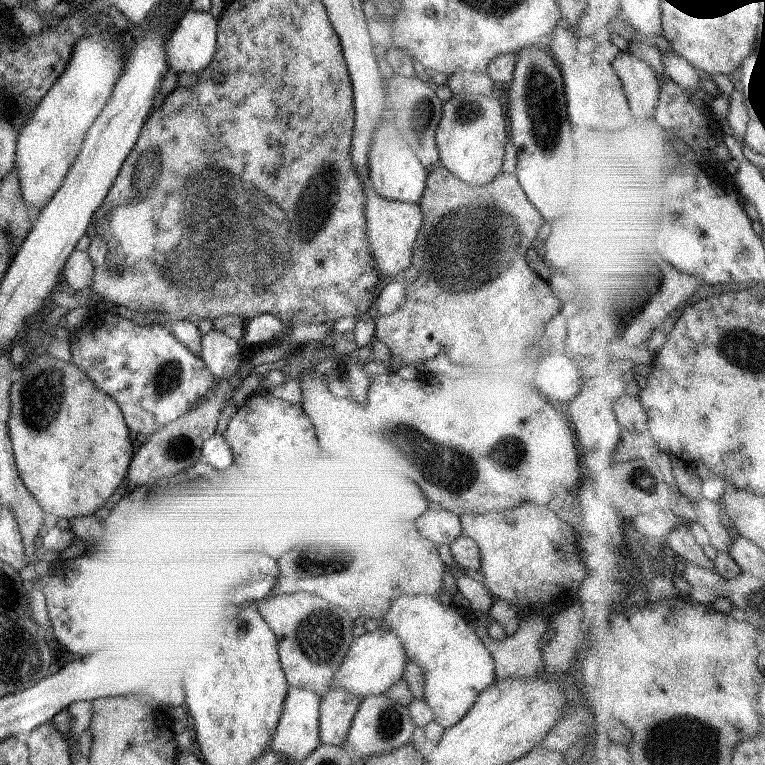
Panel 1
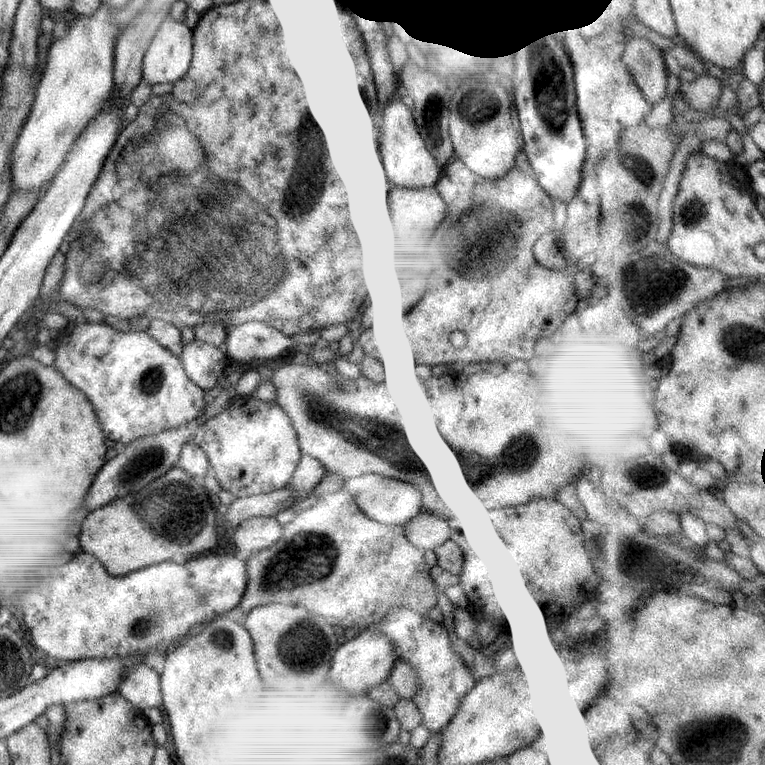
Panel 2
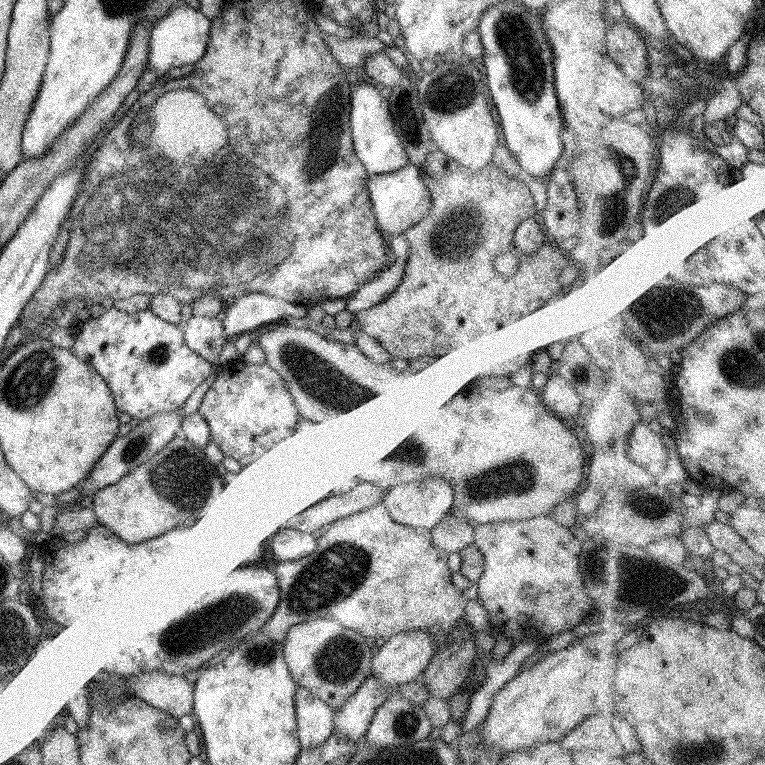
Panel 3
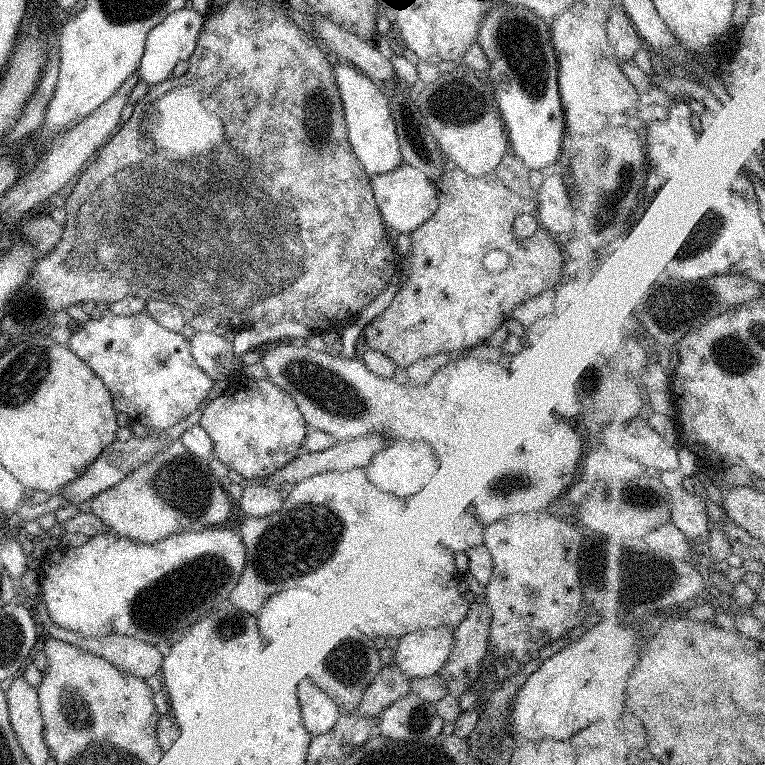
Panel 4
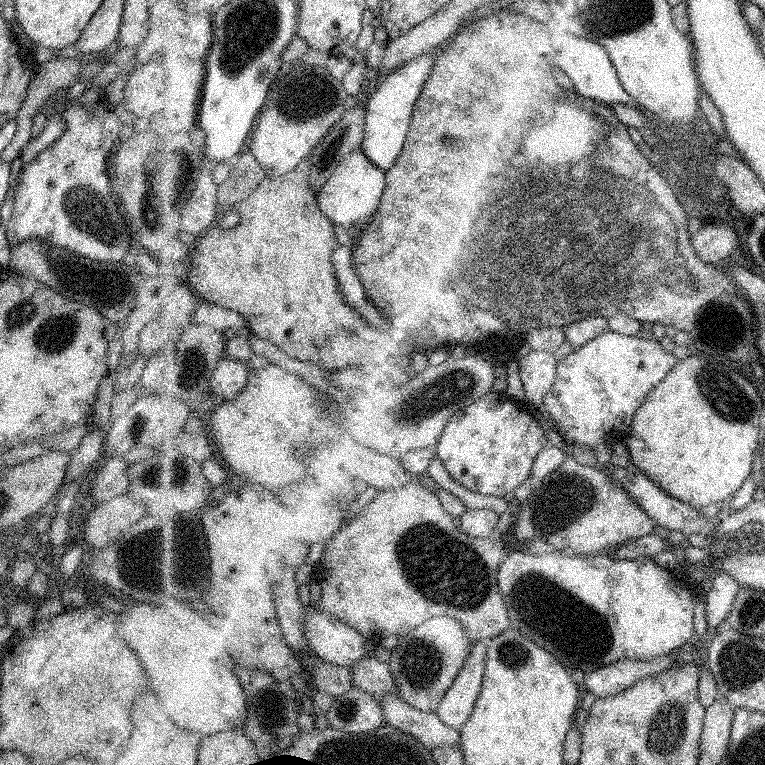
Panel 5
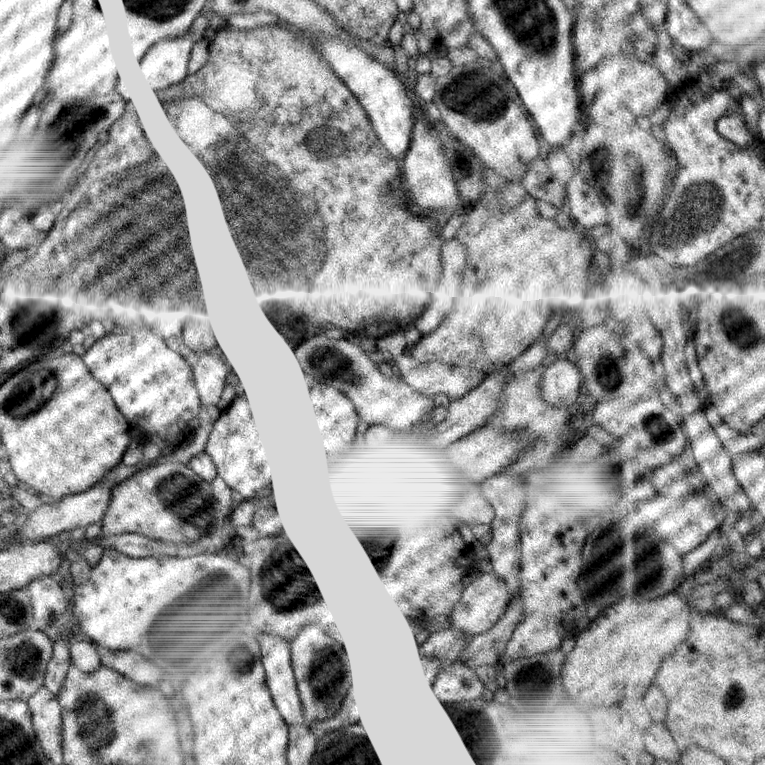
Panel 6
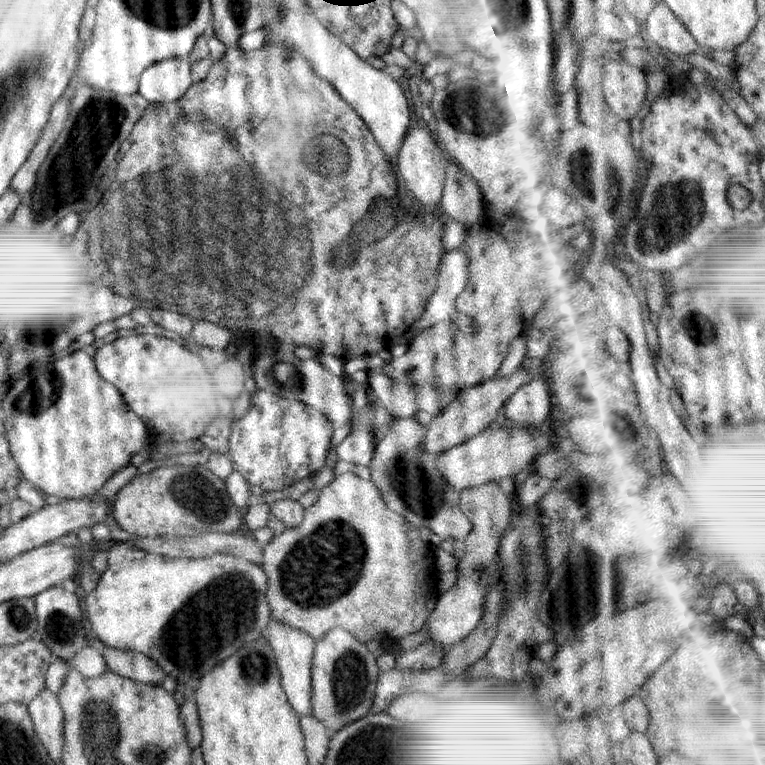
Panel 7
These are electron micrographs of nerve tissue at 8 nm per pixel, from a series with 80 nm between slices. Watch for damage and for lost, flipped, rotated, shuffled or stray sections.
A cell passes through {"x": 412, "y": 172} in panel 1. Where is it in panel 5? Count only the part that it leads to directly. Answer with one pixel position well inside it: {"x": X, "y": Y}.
{"x": 389, "y": 114}

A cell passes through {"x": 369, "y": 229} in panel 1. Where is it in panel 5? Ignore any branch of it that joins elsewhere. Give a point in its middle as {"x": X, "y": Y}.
{"x": 354, "y": 192}

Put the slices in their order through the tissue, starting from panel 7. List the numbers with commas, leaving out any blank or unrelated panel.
7, 6, 5, 4, 3, 2, 1

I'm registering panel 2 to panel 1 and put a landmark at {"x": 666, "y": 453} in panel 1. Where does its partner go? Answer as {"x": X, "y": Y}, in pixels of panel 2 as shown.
{"x": 673, "y": 450}

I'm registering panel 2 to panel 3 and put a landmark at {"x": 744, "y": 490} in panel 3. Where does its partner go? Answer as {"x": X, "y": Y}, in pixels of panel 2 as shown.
{"x": 731, "y": 460}

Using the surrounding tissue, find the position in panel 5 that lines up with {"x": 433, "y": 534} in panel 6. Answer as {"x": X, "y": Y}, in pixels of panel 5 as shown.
{"x": 357, "y": 551}

